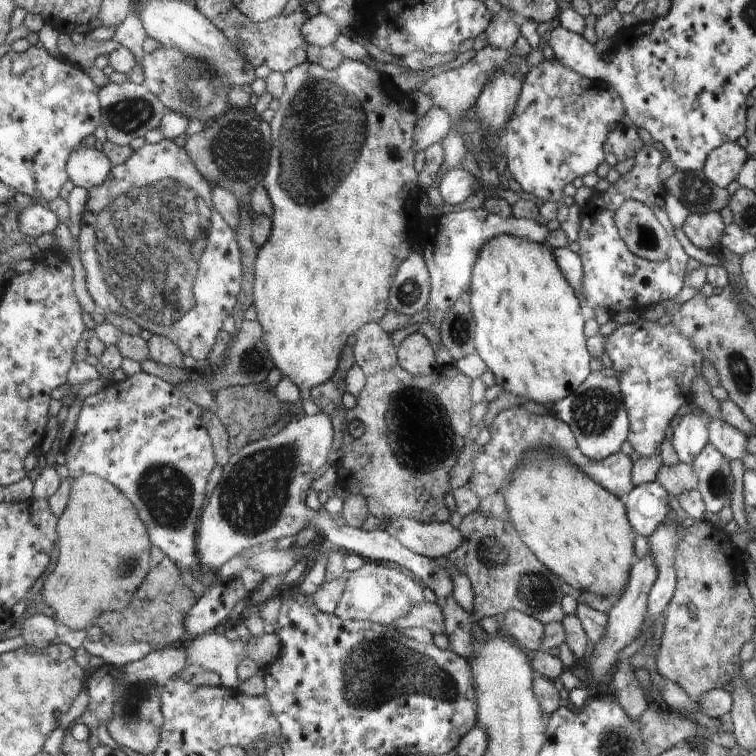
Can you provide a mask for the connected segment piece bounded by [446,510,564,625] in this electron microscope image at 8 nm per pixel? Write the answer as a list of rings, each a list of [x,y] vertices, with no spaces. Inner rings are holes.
[[[479,510],[462,517],[459,525],[460,546],[446,558],[460,572],[468,576],[475,594],[472,617],[477,623],[482,618],[504,614],[513,609],[539,620],[542,624],[562,622],[562,578],[550,572],[545,564],[518,536],[517,529],[508,520],[486,518]]]

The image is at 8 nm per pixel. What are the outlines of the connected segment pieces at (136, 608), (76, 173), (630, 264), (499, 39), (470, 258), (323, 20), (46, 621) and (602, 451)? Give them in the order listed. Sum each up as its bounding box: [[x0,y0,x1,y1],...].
[[98,555,198,647],[68,144,114,191],[577,144,688,316],[486,8,520,50],[421,207,549,328],[300,13,340,48],[22,613,58,650],[552,371,629,460]]

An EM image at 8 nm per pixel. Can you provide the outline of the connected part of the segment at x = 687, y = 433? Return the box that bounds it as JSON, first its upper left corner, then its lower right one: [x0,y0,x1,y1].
[672,407,710,464]

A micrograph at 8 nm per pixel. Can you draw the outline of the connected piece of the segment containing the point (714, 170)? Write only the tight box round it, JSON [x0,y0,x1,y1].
[703,143,746,188]

